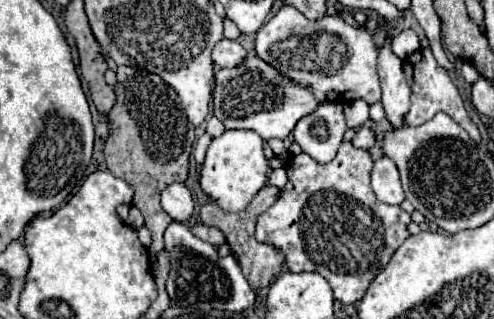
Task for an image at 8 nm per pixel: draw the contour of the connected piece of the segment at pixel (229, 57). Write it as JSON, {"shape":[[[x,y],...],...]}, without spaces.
{"shape":[[[222,39],[222,41],[214,47],[212,57],[214,57],[214,63],[216,63],[216,65],[234,69],[234,67],[238,67],[238,65],[248,57],[248,51],[246,51],[238,41]]]}

